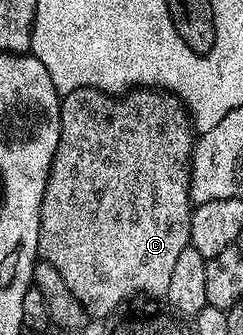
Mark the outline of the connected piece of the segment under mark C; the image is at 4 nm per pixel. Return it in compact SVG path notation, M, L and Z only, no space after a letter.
M137 87L123 95L103 93L100 89L79 89L63 94L60 102L60 134L58 147L52 160L52 167L46 191L40 208L40 230L38 231L39 260L50 263L62 279L71 285L74 299L82 303L89 318L108 317L123 301L145 293L148 297L163 298L174 276L174 266L178 264L178 255L190 247L190 219L192 218L192 196L188 190L190 184L190 166L192 163L192 146L194 144L194 126L179 97L158 89Z

